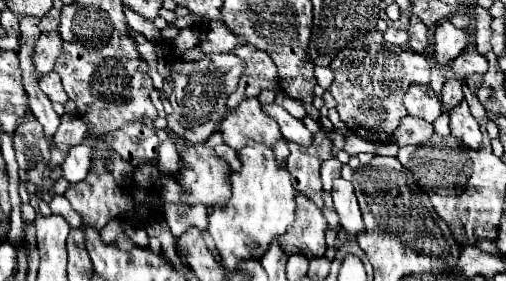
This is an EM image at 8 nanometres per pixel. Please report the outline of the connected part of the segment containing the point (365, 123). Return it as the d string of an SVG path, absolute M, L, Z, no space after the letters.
M368 33L362 39L352 41L330 65L334 71L330 93L338 103L336 111L342 123L346 123L346 127L360 139L370 143L390 143L400 119L408 115L402 105L406 89L412 83L428 85L433 63L422 54L386 43L382 33Z

